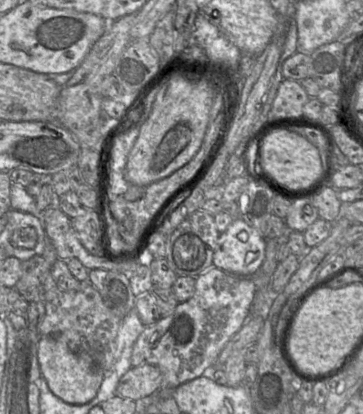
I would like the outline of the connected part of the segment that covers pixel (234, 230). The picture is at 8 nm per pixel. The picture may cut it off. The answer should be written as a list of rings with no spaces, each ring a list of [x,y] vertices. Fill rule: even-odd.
[[[235,218],[219,235],[213,254],[213,266],[235,276],[253,277],[264,262],[265,251],[266,240],[259,232],[242,218]]]

